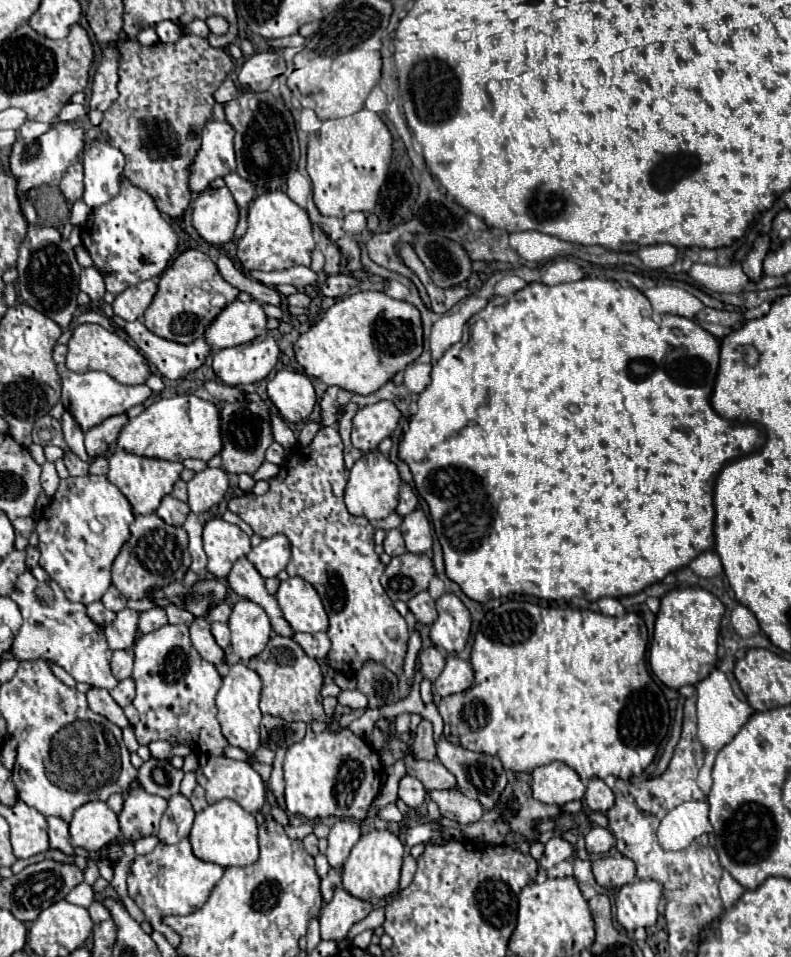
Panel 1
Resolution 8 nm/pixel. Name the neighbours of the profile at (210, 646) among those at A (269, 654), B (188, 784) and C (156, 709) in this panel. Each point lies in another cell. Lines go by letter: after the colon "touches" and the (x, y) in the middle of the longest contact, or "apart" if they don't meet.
A: apart
B: apart
C: touches (197, 650)

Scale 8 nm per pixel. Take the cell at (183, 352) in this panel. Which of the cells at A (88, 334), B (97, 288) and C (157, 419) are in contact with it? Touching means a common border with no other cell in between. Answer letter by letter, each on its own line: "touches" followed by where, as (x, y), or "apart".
A: touches (137, 348)
B: apart
C: apart

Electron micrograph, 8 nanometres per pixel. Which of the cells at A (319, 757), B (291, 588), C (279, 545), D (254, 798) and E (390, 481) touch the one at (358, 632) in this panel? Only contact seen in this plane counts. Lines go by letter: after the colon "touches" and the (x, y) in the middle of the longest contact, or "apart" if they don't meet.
A: apart
B: touches (318, 594)
C: touches (289, 541)
D: apart
E: touches (347, 506)

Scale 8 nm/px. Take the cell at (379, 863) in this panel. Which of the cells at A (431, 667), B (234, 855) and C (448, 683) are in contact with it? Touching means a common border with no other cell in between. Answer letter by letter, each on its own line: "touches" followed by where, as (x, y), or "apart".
A: apart
B: apart
C: apart

